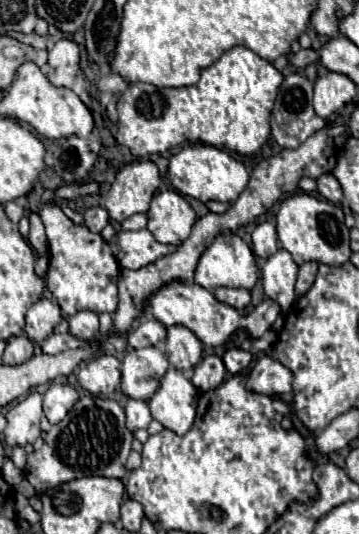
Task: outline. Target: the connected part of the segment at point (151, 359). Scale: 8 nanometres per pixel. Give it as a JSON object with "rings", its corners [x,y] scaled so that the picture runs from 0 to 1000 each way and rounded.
{"rings":[[[437,648],[359,655],[337,689],[337,734],[354,745],[409,753],[443,730],[465,689],[471,678]]]}

